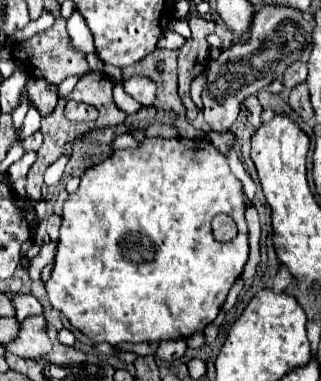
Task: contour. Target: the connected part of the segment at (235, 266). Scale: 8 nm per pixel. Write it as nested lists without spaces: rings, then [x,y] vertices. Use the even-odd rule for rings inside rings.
[[[146,137],[138,149],[124,149],[114,151],[106,161],[100,165],[88,169],[82,179],[76,193],[70,193],[68,201],[64,203],[64,215],[62,215],[62,229],[60,229],[60,241],[56,251],[56,265],[52,269],[50,279],[46,281],[46,291],[50,297],[50,303],[54,309],[64,313],[64,317],[82,331],[86,337],[90,337],[94,343],[152,343],[152,341],[168,341],[168,339],[188,339],[194,333],[204,331],[206,325],[210,325],[234,285],[234,281],[240,277],[244,263],[248,259],[248,225],[244,219],[244,189],[242,183],[232,175],[226,157],[208,141],[208,139],[186,139],[186,137],[174,137],[174,139],[162,139],[162,137]],[[218,213],[230,215],[238,225],[238,235],[230,243],[220,243],[212,235],[212,217]]]

